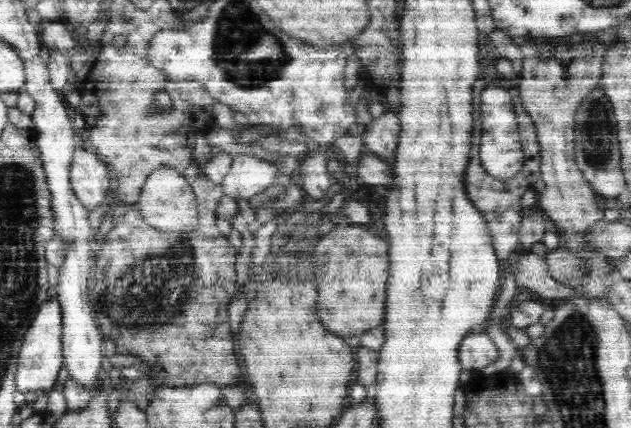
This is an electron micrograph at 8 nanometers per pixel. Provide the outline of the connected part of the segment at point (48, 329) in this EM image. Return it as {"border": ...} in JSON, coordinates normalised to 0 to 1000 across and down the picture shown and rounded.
{"border":[[[78,694],[63,710],[57,724],[57,738],[51,743],[44,771],[38,780],[35,808],[29,827],[29,860],[25,871],[25,897],[29,916],[51,916],[63,911],[81,911],[92,893],[95,864],[103,857],[100,829],[100,757],[101,736],[98,708],[92,694]]]}

